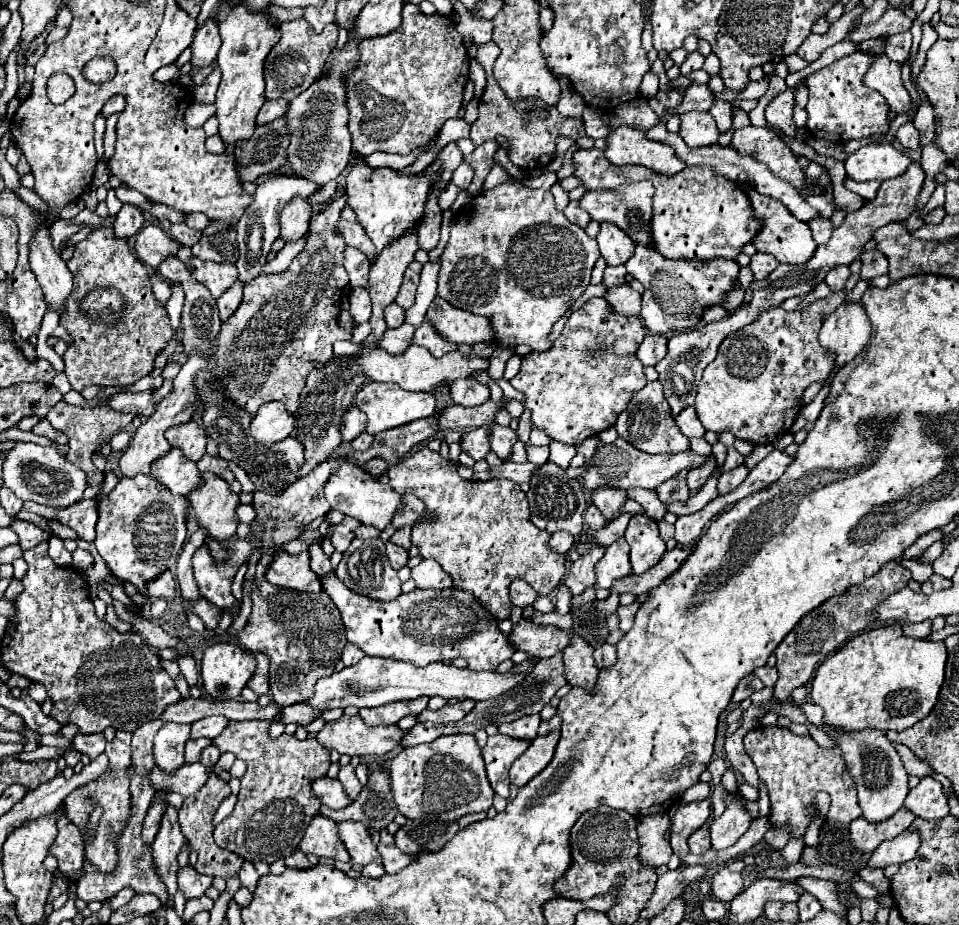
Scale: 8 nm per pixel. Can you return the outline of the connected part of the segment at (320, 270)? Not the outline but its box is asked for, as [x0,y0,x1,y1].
[216,196,352,414]

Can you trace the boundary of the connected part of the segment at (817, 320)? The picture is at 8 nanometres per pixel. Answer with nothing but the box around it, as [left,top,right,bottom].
[694,274,860,444]

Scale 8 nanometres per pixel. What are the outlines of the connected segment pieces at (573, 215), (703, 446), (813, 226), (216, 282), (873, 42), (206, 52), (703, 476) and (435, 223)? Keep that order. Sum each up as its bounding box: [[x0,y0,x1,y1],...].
[[564,200,590,228],[690,438,712,456],[808,216,832,244],[186,258,236,298],[859,39,884,54],[192,20,220,70],[686,456,716,490],[418,214,442,252]]

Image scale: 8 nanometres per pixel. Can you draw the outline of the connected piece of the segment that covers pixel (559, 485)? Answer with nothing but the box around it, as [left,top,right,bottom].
[526,462,588,536]

